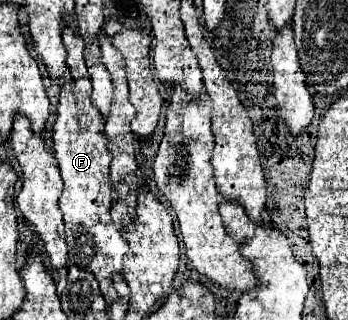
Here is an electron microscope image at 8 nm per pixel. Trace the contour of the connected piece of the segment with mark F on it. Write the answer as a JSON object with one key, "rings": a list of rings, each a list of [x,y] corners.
{"rings":[[[71,27],[63,29],[63,45],[67,49],[67,67],[73,81],[65,83],[59,93],[57,119],[53,123],[53,149],[63,179],[63,193],[59,197],[59,209],[63,211],[65,235],[69,257],[81,269],[91,271],[101,283],[101,291],[107,295],[107,303],[113,303],[111,279],[113,273],[121,273],[123,257],[127,253],[127,241],[115,229],[111,221],[111,179],[107,151],[107,137],[103,135],[105,119],[91,103],[91,79],[83,61],[83,39]]]}

